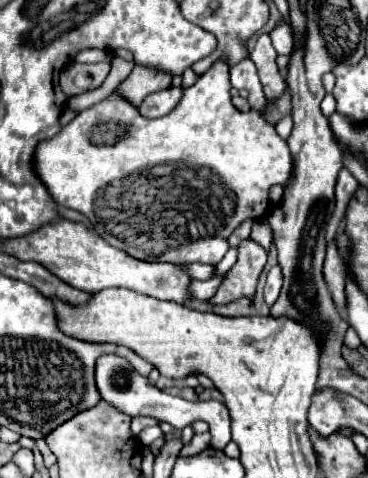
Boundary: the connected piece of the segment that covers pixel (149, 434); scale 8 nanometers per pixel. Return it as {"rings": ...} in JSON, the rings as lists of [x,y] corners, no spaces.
{"rings":[[[158,425],[147,427],[137,436],[138,441],[141,445],[147,446],[151,443],[152,440],[163,436],[163,432]]]}

